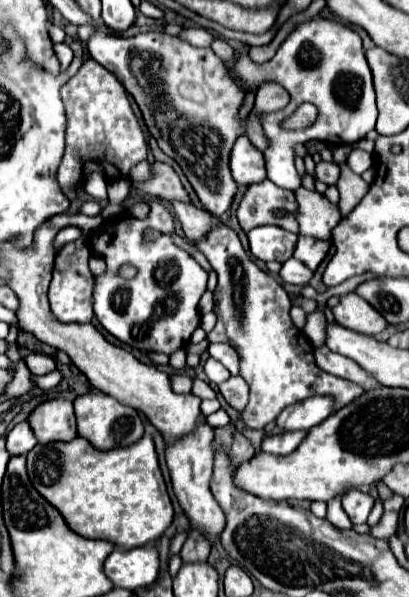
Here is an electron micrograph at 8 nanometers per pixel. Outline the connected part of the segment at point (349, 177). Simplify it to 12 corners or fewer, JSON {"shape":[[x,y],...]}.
{"shape":[[340,164],[338,202],[346,216],[366,196],[370,184]]}

